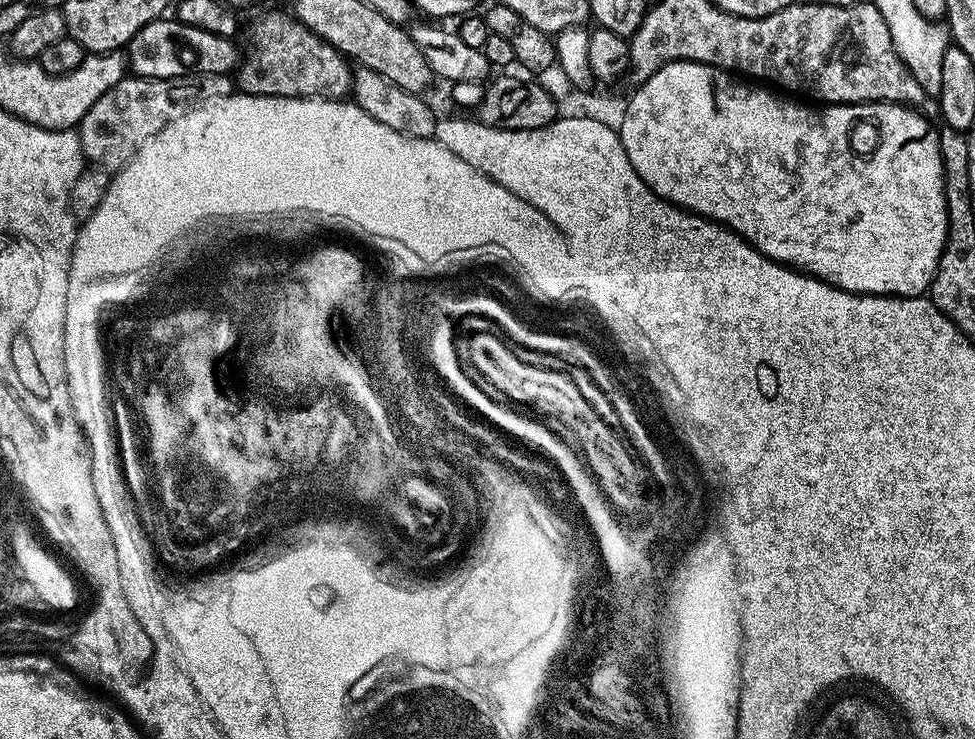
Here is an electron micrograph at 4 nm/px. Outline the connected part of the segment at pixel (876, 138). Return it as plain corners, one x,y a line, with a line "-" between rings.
682,62
666,65
661,72
654,74
654,78
635,89
636,97
628,100
629,113
619,133
622,146
626,146
626,154
634,170
638,170
642,182
646,182
654,195
661,196
669,204
728,228
776,264
825,280
855,296
923,297
936,281
936,271
940,268
940,259
948,241
948,203
944,193
940,132
932,129
928,121
931,119
925,113
902,104
850,104
828,106
823,110
819,107
807,108
804,104
795,104
792,101
795,99
777,94
767,87
753,86
748,82
732,84
732,80
729,73
721,72
719,68

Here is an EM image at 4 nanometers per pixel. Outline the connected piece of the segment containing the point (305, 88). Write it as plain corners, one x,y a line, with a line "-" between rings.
272,12
252,28
252,49
238,69
239,91
247,96
291,100
347,101
354,92
354,70
339,50
299,24
291,15

